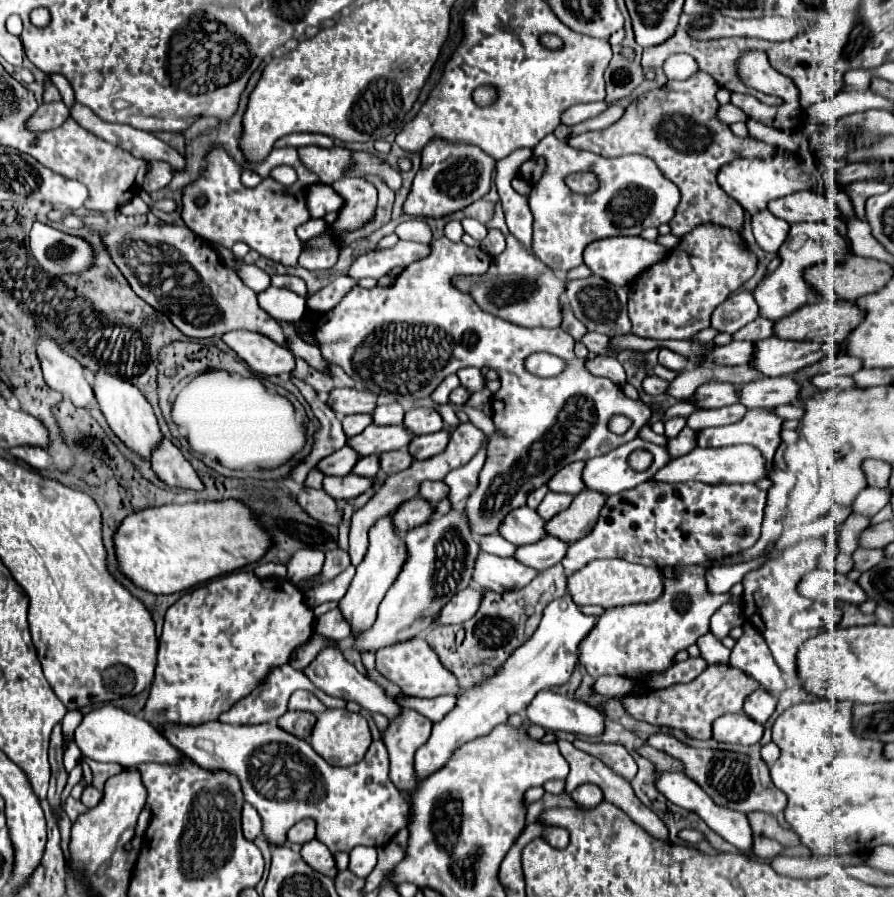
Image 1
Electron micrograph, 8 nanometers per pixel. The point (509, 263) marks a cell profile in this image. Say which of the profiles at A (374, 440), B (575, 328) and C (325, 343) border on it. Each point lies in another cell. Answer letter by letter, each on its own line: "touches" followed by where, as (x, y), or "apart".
A: apart
B: touches (563, 313)
C: touches (493, 313)

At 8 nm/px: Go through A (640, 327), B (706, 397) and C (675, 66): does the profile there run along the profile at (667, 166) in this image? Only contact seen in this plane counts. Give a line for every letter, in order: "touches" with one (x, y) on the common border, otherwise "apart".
A: touches (716, 225)
B: apart
C: touches (684, 79)

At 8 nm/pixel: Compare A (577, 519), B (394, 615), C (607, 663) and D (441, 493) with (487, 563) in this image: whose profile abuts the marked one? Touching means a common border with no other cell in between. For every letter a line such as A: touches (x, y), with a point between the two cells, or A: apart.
A: apart
B: touches (473, 567)
C: apart
D: apart

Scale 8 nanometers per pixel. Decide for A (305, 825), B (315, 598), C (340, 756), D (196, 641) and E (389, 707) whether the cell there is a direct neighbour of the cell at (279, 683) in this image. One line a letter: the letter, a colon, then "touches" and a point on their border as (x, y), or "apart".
A: apart
B: apart
C: touches (336, 707)
D: touches (252, 690)
E: touches (322, 689)

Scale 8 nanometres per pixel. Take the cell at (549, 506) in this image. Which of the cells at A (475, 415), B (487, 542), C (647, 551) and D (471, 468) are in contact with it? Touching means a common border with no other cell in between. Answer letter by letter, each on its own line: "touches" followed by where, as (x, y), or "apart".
A: apart
B: apart
C: apart
D: apart

